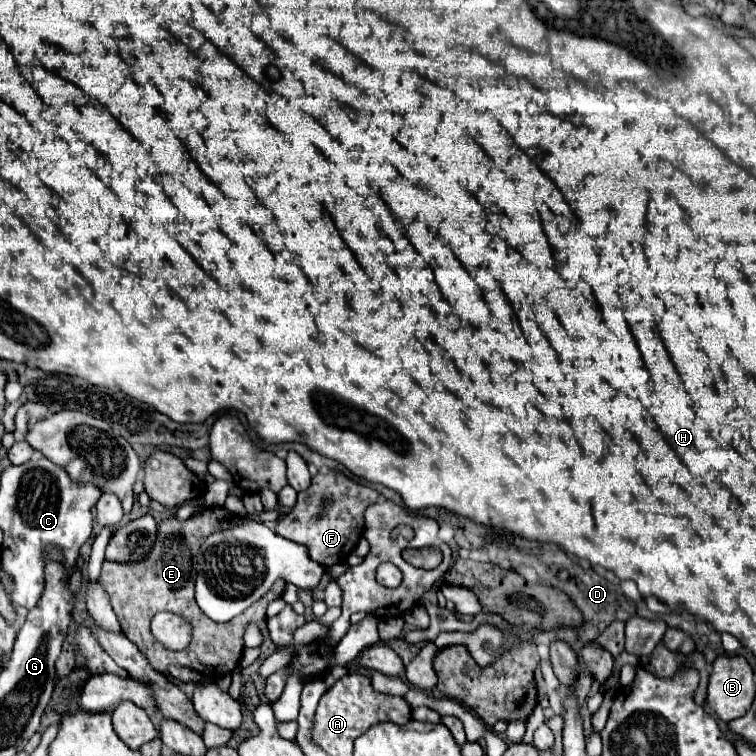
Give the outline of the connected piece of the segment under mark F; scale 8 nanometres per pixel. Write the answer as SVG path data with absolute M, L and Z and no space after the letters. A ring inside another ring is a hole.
M329 470L327 474L313 476L311 486L305 492L299 492L297 504L277 522L275 532L291 542L307 546L309 556L321 566L333 566L343 562L345 556L357 546L363 534L363 512L369 504L375 504L377 498L377 490L357 484L341 472ZM321 510L325 516L319 516Z

